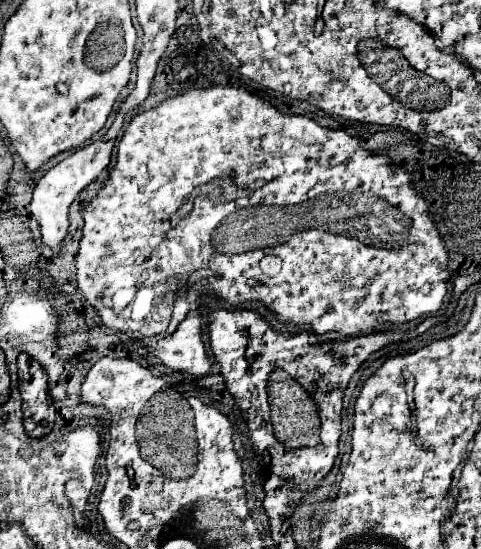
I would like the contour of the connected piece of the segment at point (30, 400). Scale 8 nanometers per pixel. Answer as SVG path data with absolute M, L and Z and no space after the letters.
M28 354L18 356L18 376L22 392L24 430L30 438L44 438L54 426L54 404L48 394L44 368Z

